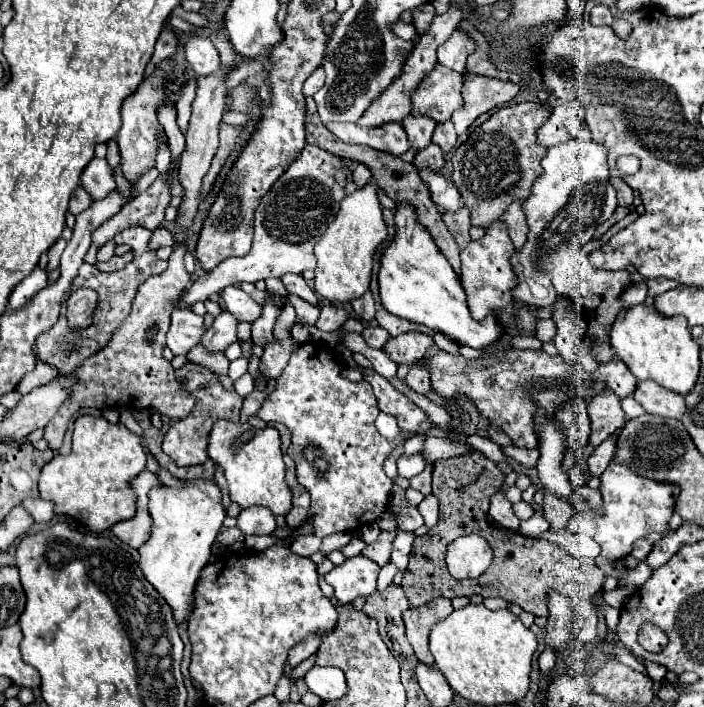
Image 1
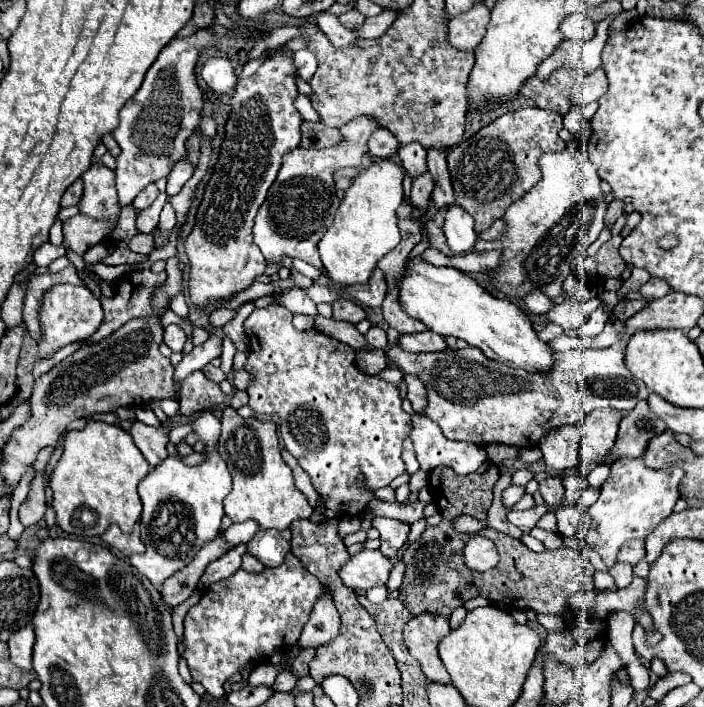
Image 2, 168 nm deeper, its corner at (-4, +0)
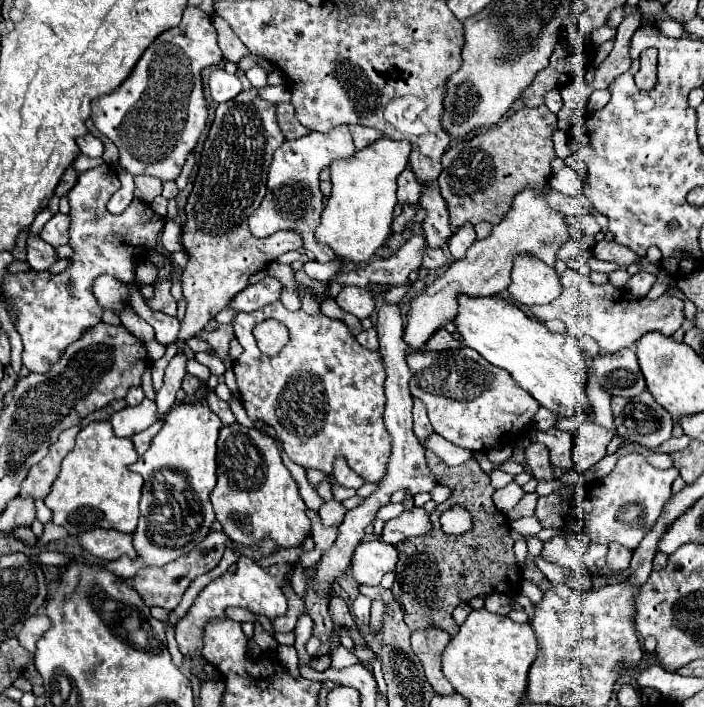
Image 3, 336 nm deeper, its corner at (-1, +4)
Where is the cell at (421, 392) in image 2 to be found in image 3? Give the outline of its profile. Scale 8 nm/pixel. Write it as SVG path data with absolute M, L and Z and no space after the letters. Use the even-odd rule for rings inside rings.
M415 399L415 405L413 405L413 433L421 443L425 443L427 437L433 433L427 411L425 411L425 407L423 407L423 403L419 399Z

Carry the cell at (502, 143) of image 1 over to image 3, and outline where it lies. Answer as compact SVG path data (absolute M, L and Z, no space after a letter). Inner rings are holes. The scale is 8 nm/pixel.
M523 107L515 115L497 123L471 141L455 143L443 155L443 173L439 189L449 209L453 231L465 223L487 221L497 225L511 209L513 197L527 187L543 187L551 177L551 159L555 157L551 133L557 129L557 117L545 107Z

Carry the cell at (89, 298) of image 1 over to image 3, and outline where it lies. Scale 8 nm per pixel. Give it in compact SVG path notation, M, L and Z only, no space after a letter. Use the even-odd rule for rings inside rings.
M105 163L79 173L75 187L67 195L71 205L69 245L73 249L69 267L55 275L29 269L25 273L7 273L3 277L1 293L7 307L17 315L15 329L23 341L23 365L31 373L49 373L65 349L77 341L85 329L101 321L103 311L93 295L93 281L99 275L109 273L119 281L131 283L135 277L135 259L145 257L147 251L155 251L157 247L165 217L157 215L149 203L135 198L121 215L111 215L105 209L105 203L119 187L117 171Z

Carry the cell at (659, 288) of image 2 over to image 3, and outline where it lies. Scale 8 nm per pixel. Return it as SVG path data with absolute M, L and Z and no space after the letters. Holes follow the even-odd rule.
M639 271L637 275L633 275L629 281L627 281L627 289L635 295L635 297L645 297L651 289L651 285L655 283L655 275L651 273L645 273L645 271Z

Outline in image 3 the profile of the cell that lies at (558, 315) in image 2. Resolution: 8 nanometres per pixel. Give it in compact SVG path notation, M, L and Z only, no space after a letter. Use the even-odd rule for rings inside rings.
M571 269L561 273L561 285L563 285L563 291L553 303L533 305L529 307L531 313L539 321L547 321L547 319L563 321L567 333L573 337L589 335L599 345L601 353L615 353L621 347L633 347L649 331L673 335L685 321L683 301L677 297L661 295L655 301L651 301L649 297L615 299L615 289L609 285L609 281L603 287L599 287L599 285L593 285L587 275L573 273Z

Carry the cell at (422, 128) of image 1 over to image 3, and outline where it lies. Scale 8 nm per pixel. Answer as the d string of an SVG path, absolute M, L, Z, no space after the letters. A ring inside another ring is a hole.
M407 167L401 175L399 175L399 189L397 189L397 201L399 205L415 205L419 203L419 183L415 183L415 175L413 171Z

